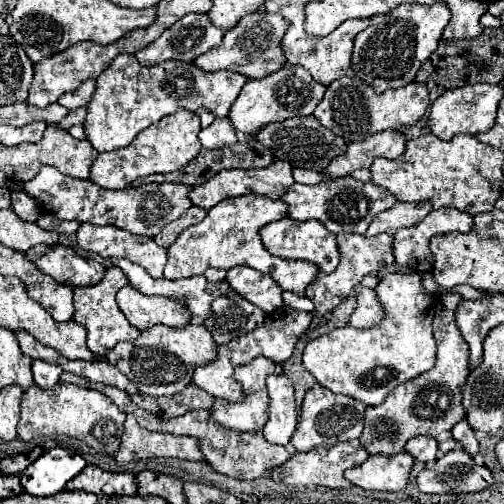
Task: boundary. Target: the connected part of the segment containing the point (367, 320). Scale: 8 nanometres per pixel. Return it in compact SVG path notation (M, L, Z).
M358 286L356 292L358 292L358 306L350 318L350 326L362 330L380 324L384 312L382 312L382 304L378 304L378 296L374 296L374 290Z

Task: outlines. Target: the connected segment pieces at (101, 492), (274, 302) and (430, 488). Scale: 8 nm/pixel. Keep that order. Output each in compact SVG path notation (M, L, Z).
M88 464L78 478L70 480L70 484L66 484L66 490L84 490L84 492L92 492L98 498L106 500L112 496L134 496L136 494L136 474L132 472L104 472L102 468Z
M234 266L228 270L226 280L242 298L264 312L274 312L276 308L284 306L282 288L278 288L278 282L272 276L266 276L248 266Z
M452 450L418 474L418 490L426 494L478 492L494 484L486 466L478 466L464 450Z

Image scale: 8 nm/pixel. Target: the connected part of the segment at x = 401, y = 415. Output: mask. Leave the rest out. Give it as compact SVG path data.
M448 294L442 296L436 314L434 314L434 338L438 346L440 360L432 370L426 374L400 384L396 390L388 394L384 404L380 406L368 406L364 416L364 432L360 436L362 448L366 448L368 454L398 454L404 452L404 446L414 436L440 436L442 432L450 432L452 426L460 420L464 420L466 412L462 408L462 384L466 382L466 376L470 372L468 368L468 344L464 336L460 334L456 322L454 322L454 308L458 306L460 296Z

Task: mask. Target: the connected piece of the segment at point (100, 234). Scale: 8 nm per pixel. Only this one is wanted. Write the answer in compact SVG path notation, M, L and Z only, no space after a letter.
M80 224L76 238L80 248L96 252L102 258L128 258L130 262L142 266L154 278L160 278L164 272L166 248L158 246L152 238L134 236L114 226L98 228L92 224Z

